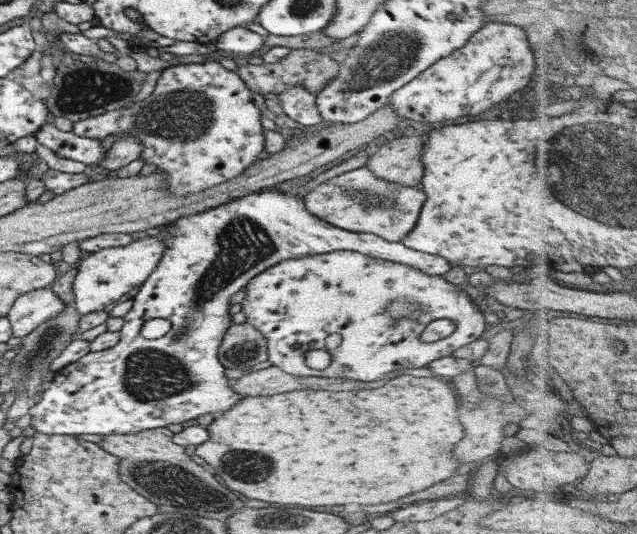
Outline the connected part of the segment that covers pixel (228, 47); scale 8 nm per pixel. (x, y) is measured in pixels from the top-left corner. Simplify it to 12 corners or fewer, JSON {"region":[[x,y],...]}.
{"region":[[243,26],[232,27],[211,44],[229,53],[253,53],[264,38]]}

